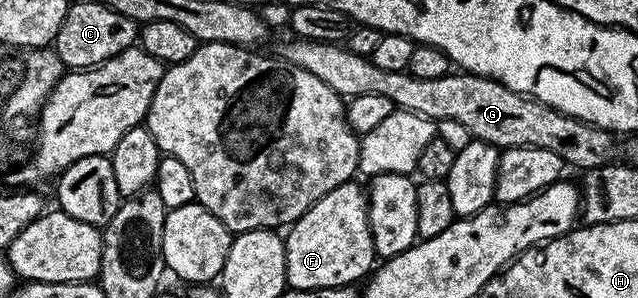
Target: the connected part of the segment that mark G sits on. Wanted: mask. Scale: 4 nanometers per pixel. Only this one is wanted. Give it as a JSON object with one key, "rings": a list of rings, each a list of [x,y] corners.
{"rings":[[[291,40],[281,47],[279,56],[294,67],[310,71],[314,79],[322,79],[322,83],[326,83],[326,87],[330,87],[342,99],[358,95],[386,95],[396,109],[429,117],[433,123],[442,120],[462,123],[472,139],[485,141],[501,151],[523,145],[554,151],[565,166],[572,168],[573,165],[577,171],[610,165],[617,160],[618,137],[612,130],[566,115],[524,93],[516,93],[493,77],[450,71],[438,79],[418,79],[407,71],[382,71],[382,67],[374,67],[371,59],[352,54],[340,43]]]}

